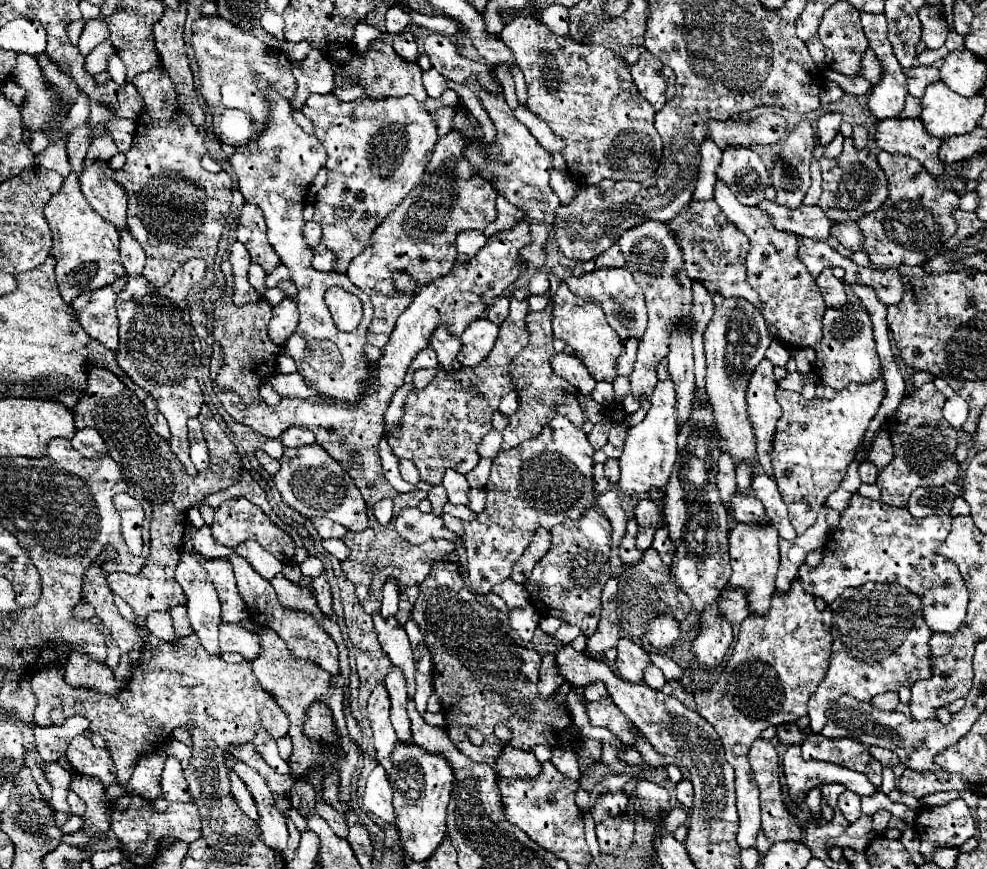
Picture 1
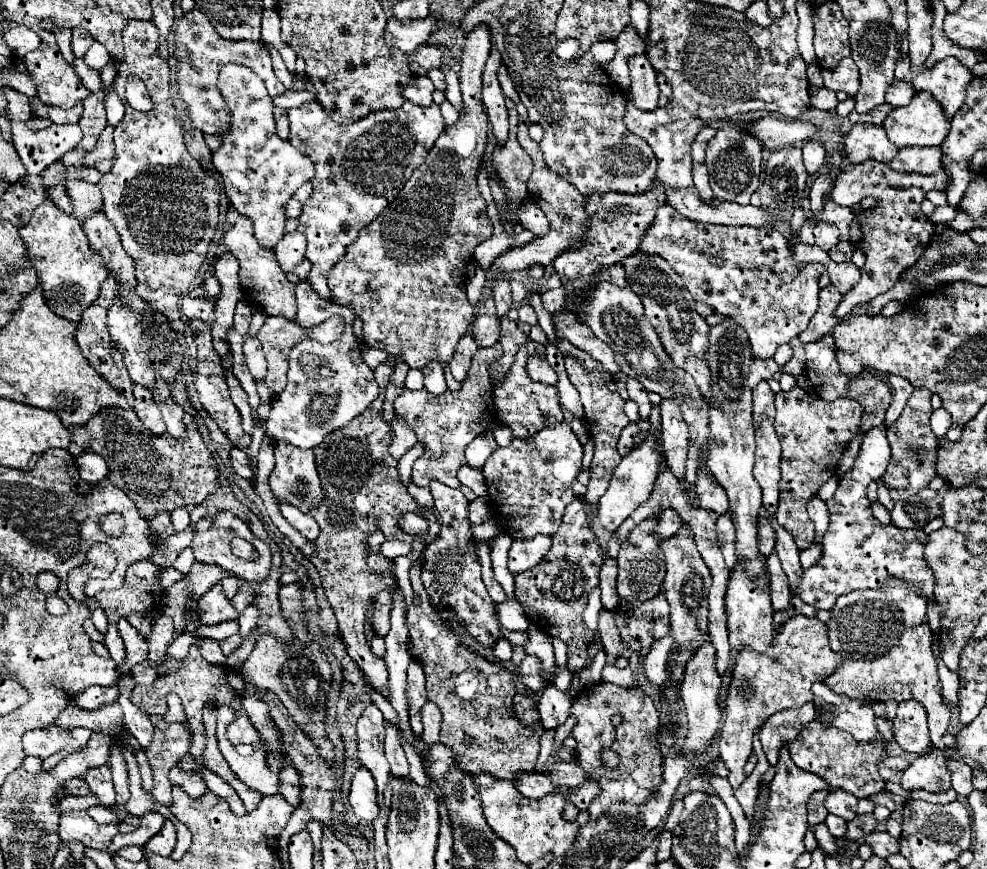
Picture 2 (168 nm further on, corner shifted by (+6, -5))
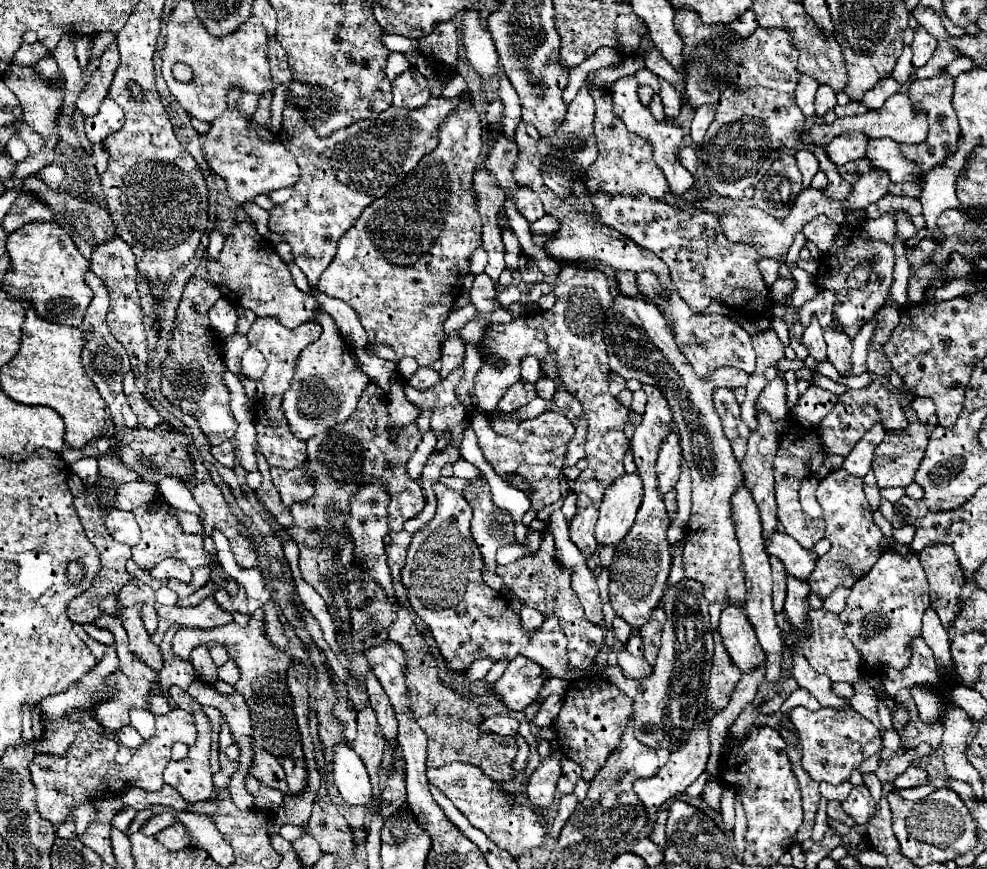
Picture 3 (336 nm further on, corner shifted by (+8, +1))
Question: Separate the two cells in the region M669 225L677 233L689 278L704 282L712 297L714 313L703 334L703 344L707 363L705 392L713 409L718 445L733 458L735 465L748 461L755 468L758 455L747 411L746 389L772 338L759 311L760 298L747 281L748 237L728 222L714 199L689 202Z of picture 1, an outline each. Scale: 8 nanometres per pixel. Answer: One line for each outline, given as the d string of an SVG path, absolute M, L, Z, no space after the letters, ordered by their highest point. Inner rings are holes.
M714 199L689 202L669 225L673 233L677 233L685 268L692 281L704 282L710 295L720 293L726 298L739 297L752 303L756 309L761 307L756 290L747 281L746 255L750 246L748 237L728 222Z
M720 293L711 297L714 313L703 334L707 363L705 392L713 409L718 445L723 453L728 453L729 457L733 458L735 465L748 461L755 468L758 455L747 411L746 389L753 370L765 358L772 338L764 317L752 303L739 297L726 298Z

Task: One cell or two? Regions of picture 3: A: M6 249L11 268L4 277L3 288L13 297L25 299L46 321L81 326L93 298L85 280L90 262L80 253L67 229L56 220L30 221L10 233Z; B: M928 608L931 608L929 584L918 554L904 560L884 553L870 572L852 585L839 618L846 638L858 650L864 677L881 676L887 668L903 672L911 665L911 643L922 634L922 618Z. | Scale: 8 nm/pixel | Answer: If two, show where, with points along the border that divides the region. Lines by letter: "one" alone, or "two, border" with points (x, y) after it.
A: one
B: one

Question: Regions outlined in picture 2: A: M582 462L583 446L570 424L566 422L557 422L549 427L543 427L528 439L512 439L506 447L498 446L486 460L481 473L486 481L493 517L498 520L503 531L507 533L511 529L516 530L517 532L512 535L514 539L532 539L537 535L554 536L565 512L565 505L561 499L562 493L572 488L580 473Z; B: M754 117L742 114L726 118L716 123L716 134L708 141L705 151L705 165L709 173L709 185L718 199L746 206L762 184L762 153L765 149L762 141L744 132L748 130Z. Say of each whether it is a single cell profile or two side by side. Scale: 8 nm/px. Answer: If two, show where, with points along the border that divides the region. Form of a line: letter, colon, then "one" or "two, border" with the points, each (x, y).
A: one
B: one

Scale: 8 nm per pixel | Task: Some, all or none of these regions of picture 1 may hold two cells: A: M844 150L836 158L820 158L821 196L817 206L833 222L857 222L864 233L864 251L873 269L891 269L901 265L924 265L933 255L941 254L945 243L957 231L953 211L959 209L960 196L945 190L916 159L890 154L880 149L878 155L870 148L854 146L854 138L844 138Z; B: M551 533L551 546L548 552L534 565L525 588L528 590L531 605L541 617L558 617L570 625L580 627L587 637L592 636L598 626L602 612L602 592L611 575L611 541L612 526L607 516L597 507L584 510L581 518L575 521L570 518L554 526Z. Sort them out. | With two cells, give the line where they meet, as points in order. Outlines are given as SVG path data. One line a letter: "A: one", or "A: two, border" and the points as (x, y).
A: two, border (877, 155), (876, 162), (887, 179), (888, 194), (878, 208), (862, 215), (857, 222)
B: one

